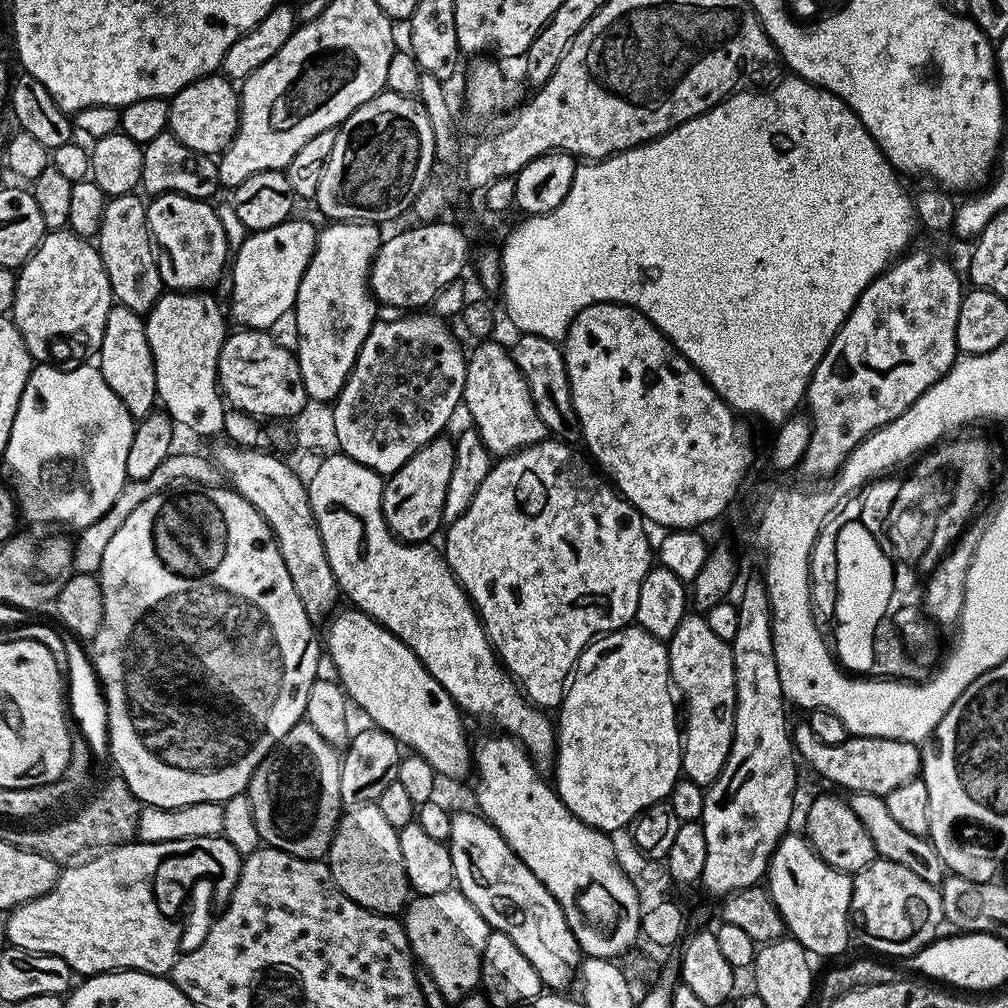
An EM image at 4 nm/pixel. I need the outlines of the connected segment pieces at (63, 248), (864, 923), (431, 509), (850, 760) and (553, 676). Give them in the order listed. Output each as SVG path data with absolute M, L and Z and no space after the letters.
M52 230L45 235L44 241L37 246L30 259L25 264L21 264L18 269L14 306L10 313L10 319L22 334L22 338L26 342L26 350L32 355L33 361L42 364L54 364L57 368L76 368L79 364L89 363L99 353L102 346L102 334L106 330L106 314L110 314L113 303L114 297L110 286L110 278L106 278L106 270L102 266L99 247L91 239L79 236L78 233L71 230Z
M877 858L852 876L850 924L866 947L888 956L911 958L937 939L940 924L944 923L939 887L922 882L906 866Z
M444 434L434 437L384 481L382 494L384 521L392 531L392 535L398 540L403 540L405 544L422 544L431 541L433 539L431 536L436 531L439 533L445 523L443 506L446 503L446 490L450 483L455 458L454 443L446 437L447 435Z
M800 722L792 732L792 742L795 755L803 763L805 760L822 779L845 788L848 794L865 792L885 797L890 794L890 790L898 790L898 786L906 786L906 782L921 775L921 749L911 740L849 735L841 744L831 744L822 742L822 738L810 730L808 723Z
M545 438L536 444L519 448L509 456L499 457L489 467L486 478L474 494L469 508L456 521L449 523L443 533L445 536L442 555L448 561L453 576L468 593L468 599L476 608L480 619L483 620L484 632L492 643L492 649L499 656L501 664L508 669L513 680L519 684L521 692L528 697L530 703L545 710L559 709L564 703L566 685L575 669L576 660L597 636L602 636L606 632L617 632L618 629L627 628L635 621L638 610L638 590L649 568L654 564L654 548L653 545L648 545L648 536L644 533L646 521L640 511L633 504L628 503L611 483L606 482L605 477L583 455L580 457L572 448L575 447L571 443L559 438Z

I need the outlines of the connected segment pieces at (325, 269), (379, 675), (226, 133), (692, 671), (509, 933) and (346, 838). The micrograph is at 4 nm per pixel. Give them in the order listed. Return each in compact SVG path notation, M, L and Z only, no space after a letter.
M332 222L329 228L321 227L316 238L316 248L306 266L305 274L298 286L294 315L296 314L296 332L300 341L294 344L296 360L302 370L302 382L306 386L309 401L335 401L348 381L352 368L360 353L362 342L366 342L366 334L370 334L373 324L377 323L377 301L370 287L372 260L380 249L382 235L375 223L372 222Z
M351 610L352 612L340 612L337 611L335 615L327 621L326 627L328 627L328 644L326 640L326 652L332 655L332 664L336 667L335 675L338 677L338 683L341 688L344 689L347 699L351 701L353 705L356 704L369 716L371 723L375 725L376 728L388 732L390 735L396 739L397 743L401 746L407 746L409 744L411 751L415 755L420 756L426 762L430 762L430 766L436 771L437 777L444 778L444 776L453 776L454 779L460 780L464 775L467 774L468 770L471 771L472 768L472 752L470 749L470 744L468 748L468 736L464 733L464 720L465 717L462 715L459 708L456 707L455 702L450 698L450 694L447 690L440 685L439 682L433 678L430 673L426 670L426 666L422 666L422 662L418 657L411 652L411 650L403 644L398 637L395 636L390 630L383 628L379 622L372 620L362 611Z
M220 74L203 76L171 97L168 106L167 131L178 138L190 150L209 154L223 153L240 123L240 98L233 81Z
M688 614L668 644L668 666L671 679L688 707L688 721L685 719L682 724L683 775L701 786L713 784L718 774L722 774L722 766L726 766L734 734L736 683L732 645L710 630L703 615Z
M452 812L450 838L446 841L457 889L482 914L482 918L486 918L489 929L506 934L506 938L511 938L514 946L518 946L518 950L526 954L530 966L538 970L538 978L542 978L545 989L568 990L577 979L582 953L580 943L576 941L566 922L562 906L558 906L554 894L550 894L550 890L546 890L546 886L542 886L542 882L534 878L526 862L522 862L522 858L514 854L513 848L502 838L501 832L485 816L472 812Z
M375 803L349 807L336 825L336 837L326 857L336 887L372 912L380 912L384 916L403 913L410 899L410 889L406 870L402 866L399 837L399 831L390 826L390 822L386 822L382 810Z

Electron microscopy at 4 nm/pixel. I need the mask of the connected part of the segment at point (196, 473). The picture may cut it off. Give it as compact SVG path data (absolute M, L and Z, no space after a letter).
M173 452L167 456L161 465L157 467L144 479L129 480L124 484L122 490L118 494L118 498L114 500L113 506L99 519L98 523L92 523L90 527L81 529L79 540L76 544L74 552L74 560L72 566L76 572L97 573L102 562L102 554L105 553L106 545L110 539L114 538L114 533L123 525L131 513L138 508L146 500L146 498L161 495L163 489L176 483L178 484L198 484L205 490L212 491L227 487L227 476L225 472L215 464L213 459L208 459L198 454L188 454L186 452Z

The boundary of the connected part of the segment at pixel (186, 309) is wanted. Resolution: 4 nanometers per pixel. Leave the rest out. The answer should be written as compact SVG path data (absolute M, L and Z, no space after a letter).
M165 291L151 312L144 329L152 344L156 367L156 391L168 404L176 404L175 415L192 432L216 436L224 428L226 401L218 387L216 371L224 345L224 312L212 294Z

